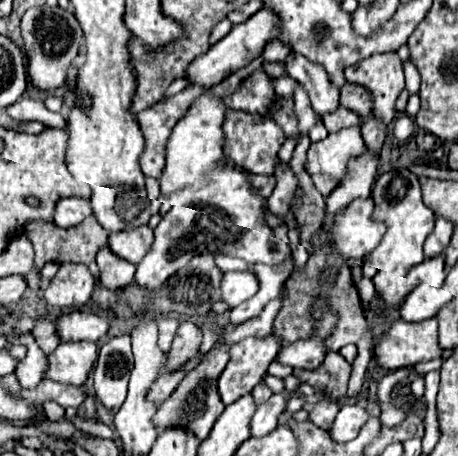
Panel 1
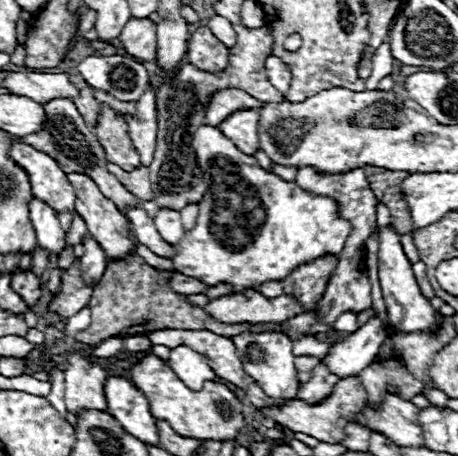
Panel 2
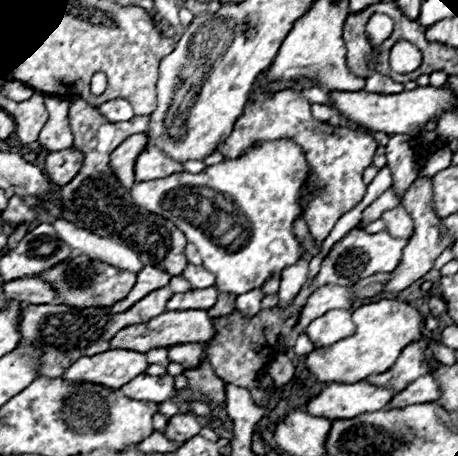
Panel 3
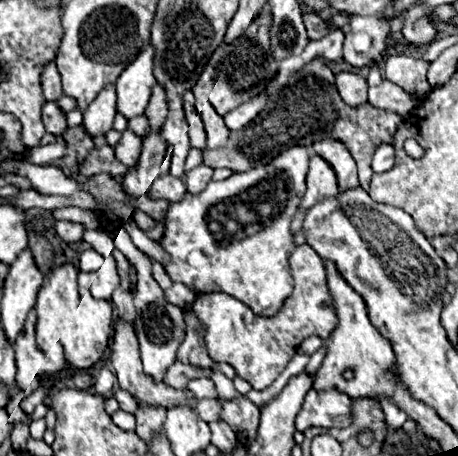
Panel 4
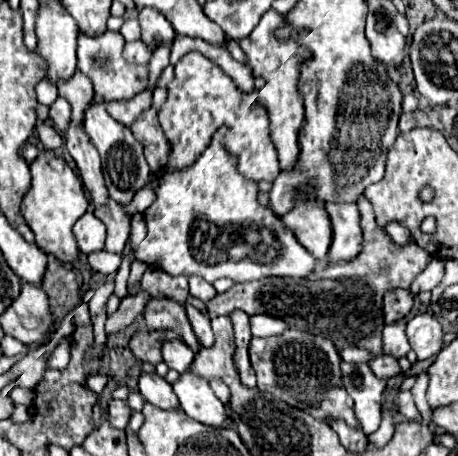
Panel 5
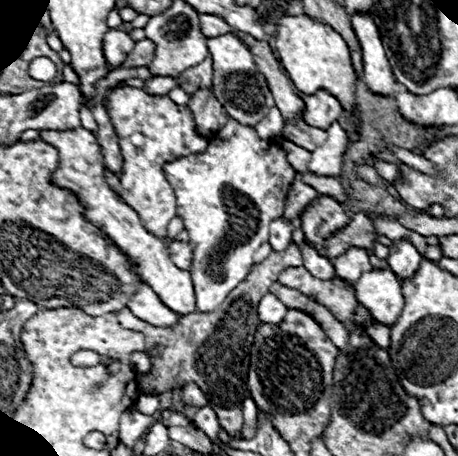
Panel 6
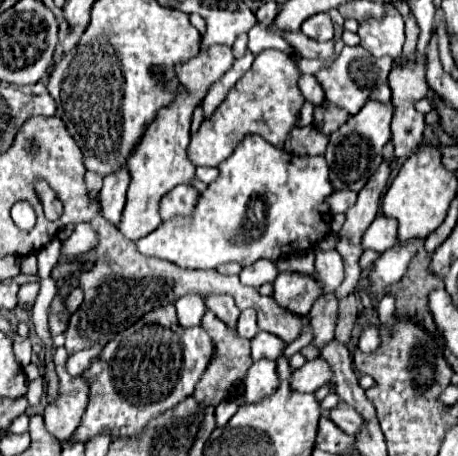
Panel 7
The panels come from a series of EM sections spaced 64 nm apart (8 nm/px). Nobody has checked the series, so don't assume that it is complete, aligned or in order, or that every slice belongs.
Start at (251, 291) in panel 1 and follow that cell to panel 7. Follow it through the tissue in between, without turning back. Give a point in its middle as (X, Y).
(262, 272)

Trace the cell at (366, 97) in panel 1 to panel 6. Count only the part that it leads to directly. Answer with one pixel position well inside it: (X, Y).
(201, 76)

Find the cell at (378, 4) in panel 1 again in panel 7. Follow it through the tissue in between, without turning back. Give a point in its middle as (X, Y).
(348, 83)

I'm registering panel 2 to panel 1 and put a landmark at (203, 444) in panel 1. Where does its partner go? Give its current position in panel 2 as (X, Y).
(34, 143)

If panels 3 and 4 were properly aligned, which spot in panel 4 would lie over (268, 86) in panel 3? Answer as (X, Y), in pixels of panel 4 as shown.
(350, 309)

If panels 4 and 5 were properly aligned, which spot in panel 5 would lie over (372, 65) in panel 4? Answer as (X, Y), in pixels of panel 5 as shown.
(427, 314)

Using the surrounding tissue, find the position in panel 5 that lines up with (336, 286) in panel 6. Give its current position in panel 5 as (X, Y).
(207, 357)

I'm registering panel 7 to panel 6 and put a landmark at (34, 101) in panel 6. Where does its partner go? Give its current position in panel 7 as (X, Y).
(224, 0)

